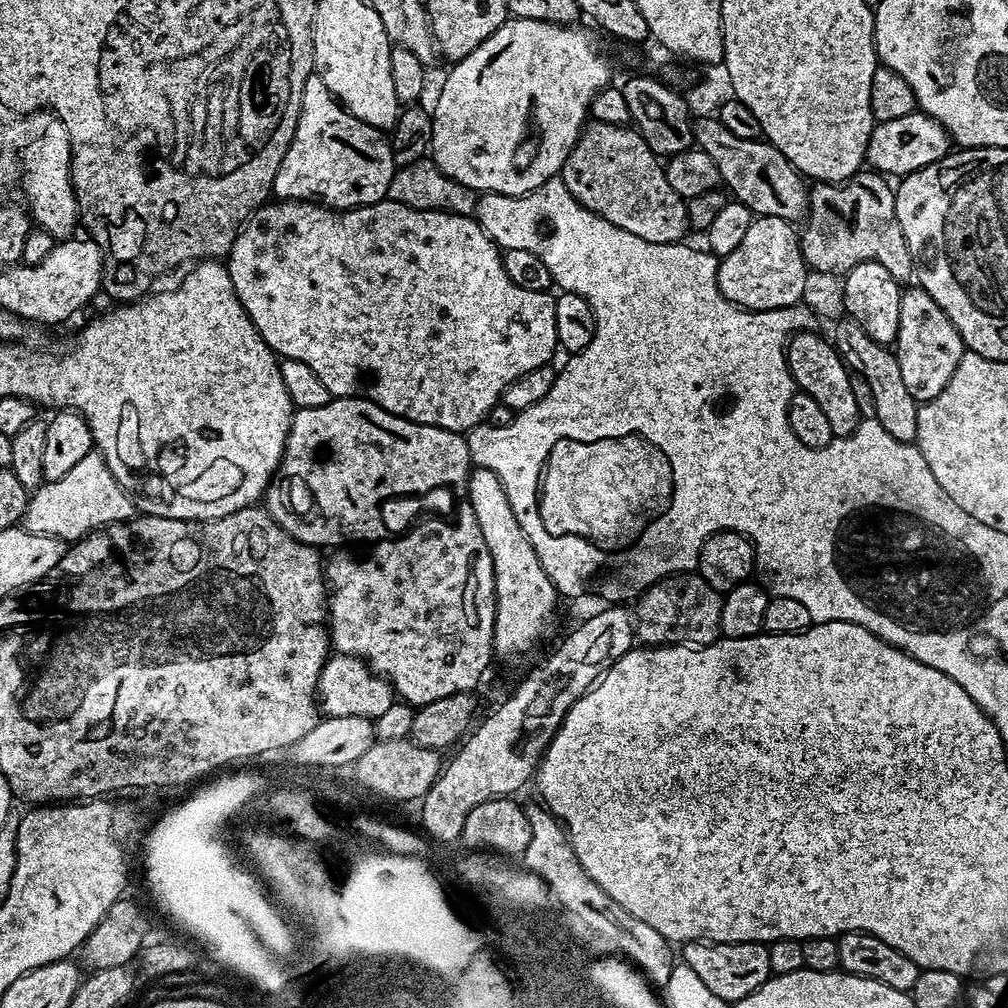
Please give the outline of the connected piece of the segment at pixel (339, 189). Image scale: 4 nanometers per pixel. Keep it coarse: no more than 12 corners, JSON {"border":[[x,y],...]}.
{"border":[[306,78],[272,196],[337,210],[387,197],[389,137]]}

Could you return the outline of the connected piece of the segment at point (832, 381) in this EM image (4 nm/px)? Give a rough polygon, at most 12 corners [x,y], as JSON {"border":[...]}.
{"border":[[801,330],[788,375],[833,437],[861,421],[852,372],[831,339]]}

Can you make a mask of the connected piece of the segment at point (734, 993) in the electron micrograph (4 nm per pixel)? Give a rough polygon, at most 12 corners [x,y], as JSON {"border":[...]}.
{"border":[[690,940],[683,963],[719,1000],[773,975],[768,945]]}

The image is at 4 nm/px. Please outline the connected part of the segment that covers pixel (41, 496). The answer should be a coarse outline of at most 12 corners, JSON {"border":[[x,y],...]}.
{"border":[[94,450],[29,495],[22,526],[75,542],[131,520]]}

